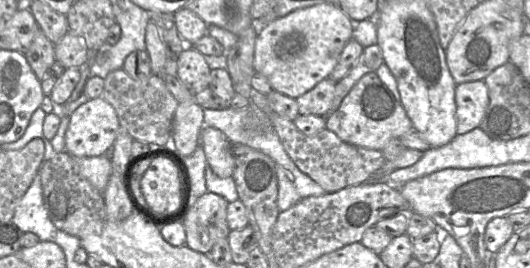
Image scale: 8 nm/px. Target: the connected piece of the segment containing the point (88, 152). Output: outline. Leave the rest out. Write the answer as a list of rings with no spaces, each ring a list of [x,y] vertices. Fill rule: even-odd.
[[[102,97],[81,104],[71,115],[65,148],[73,157],[95,157],[110,152],[120,123],[113,106]]]

